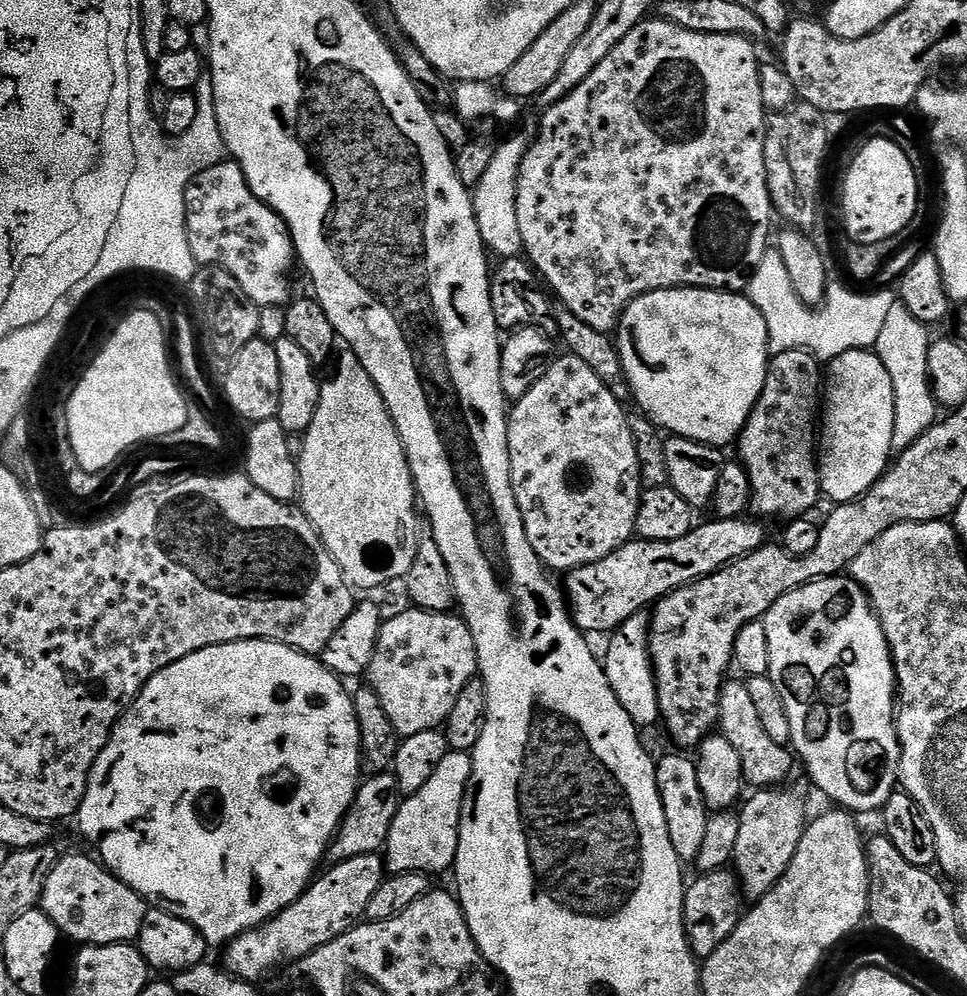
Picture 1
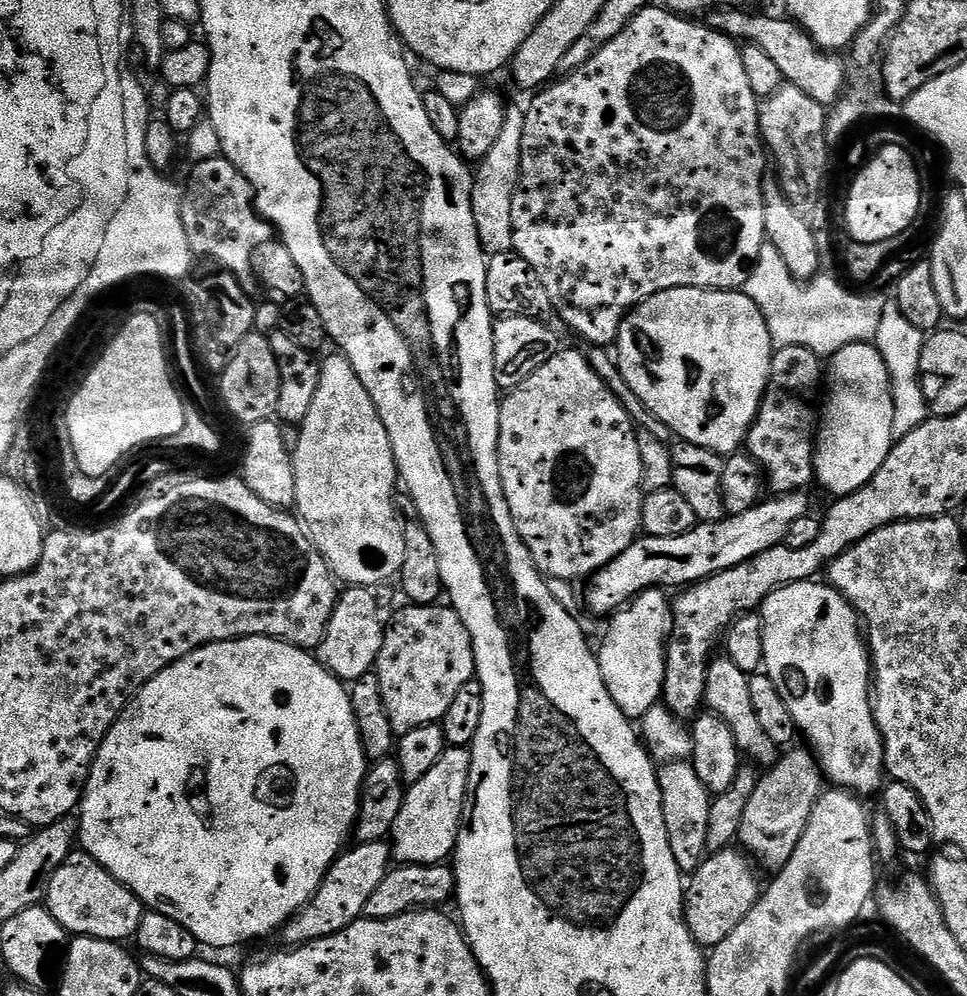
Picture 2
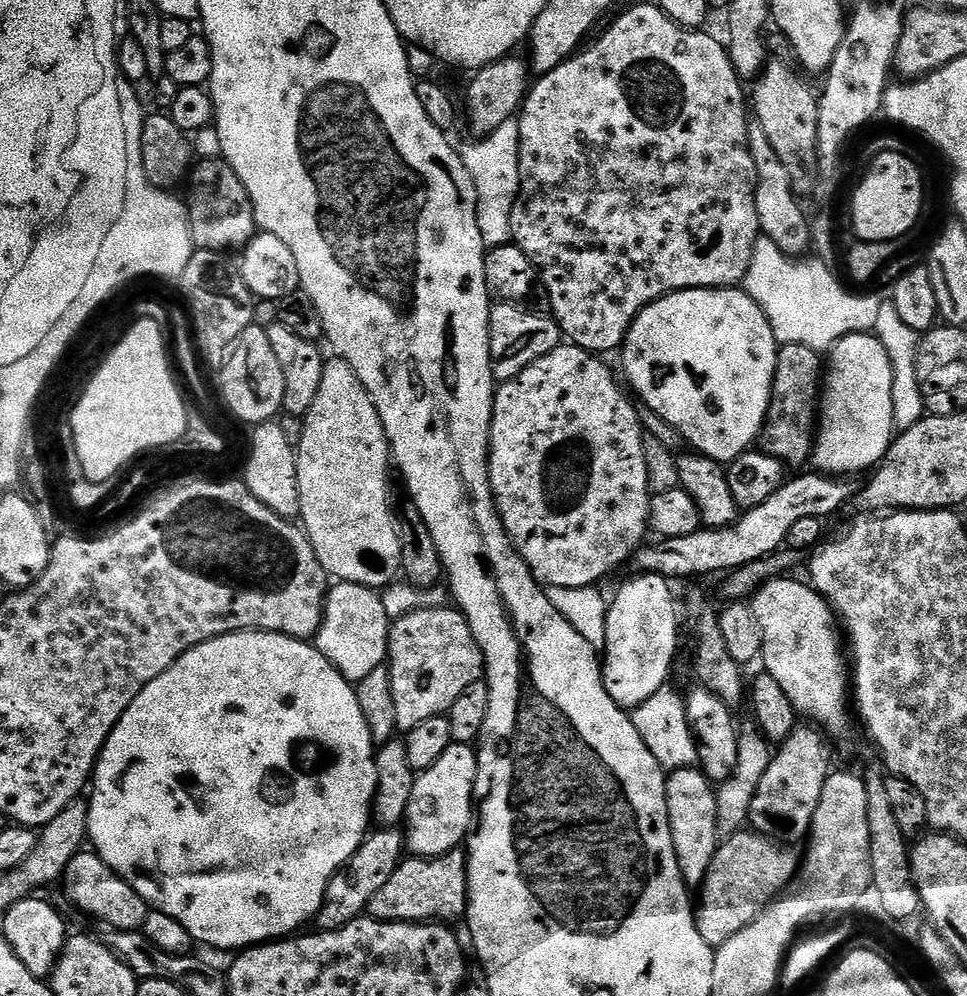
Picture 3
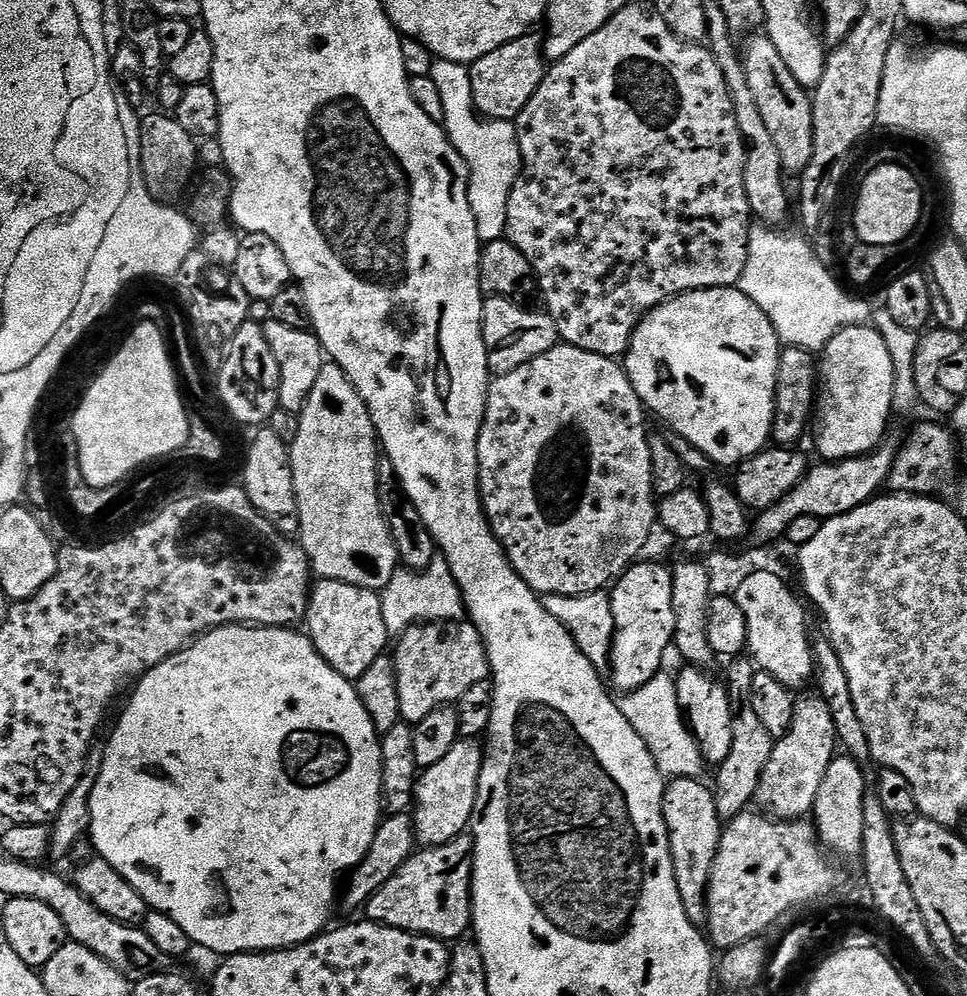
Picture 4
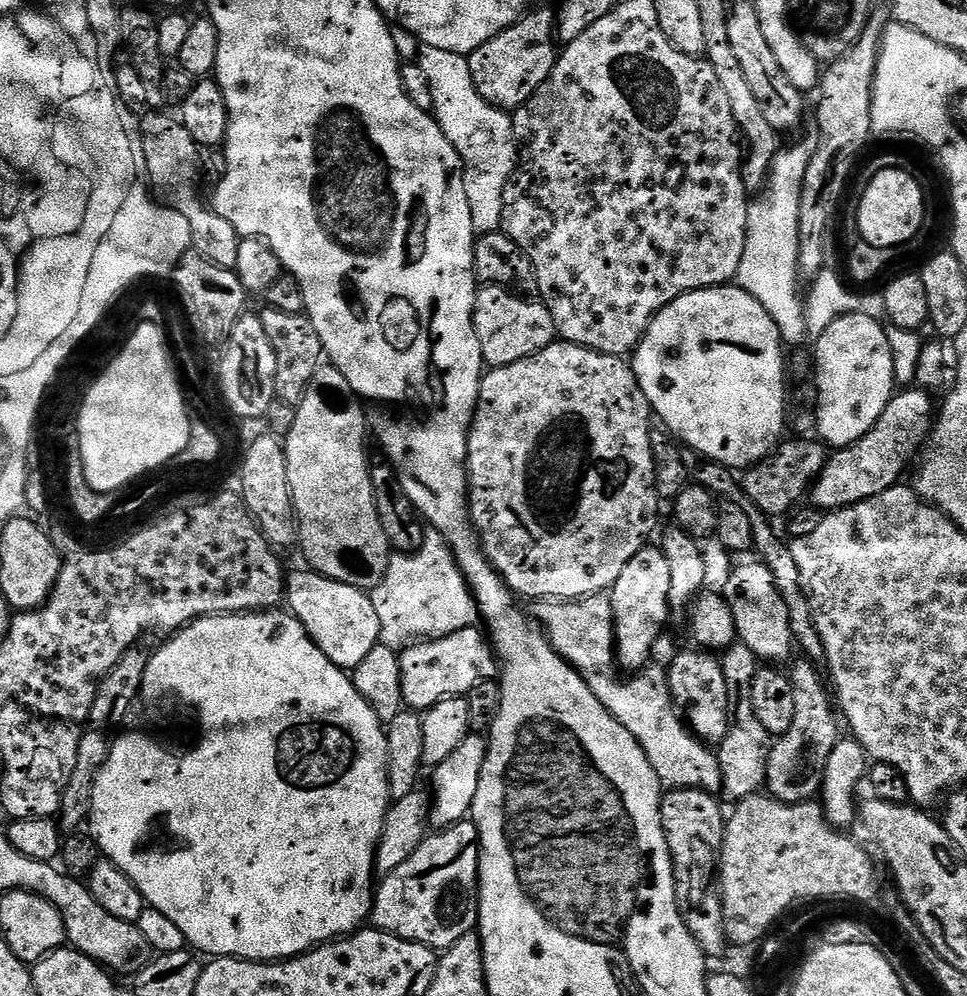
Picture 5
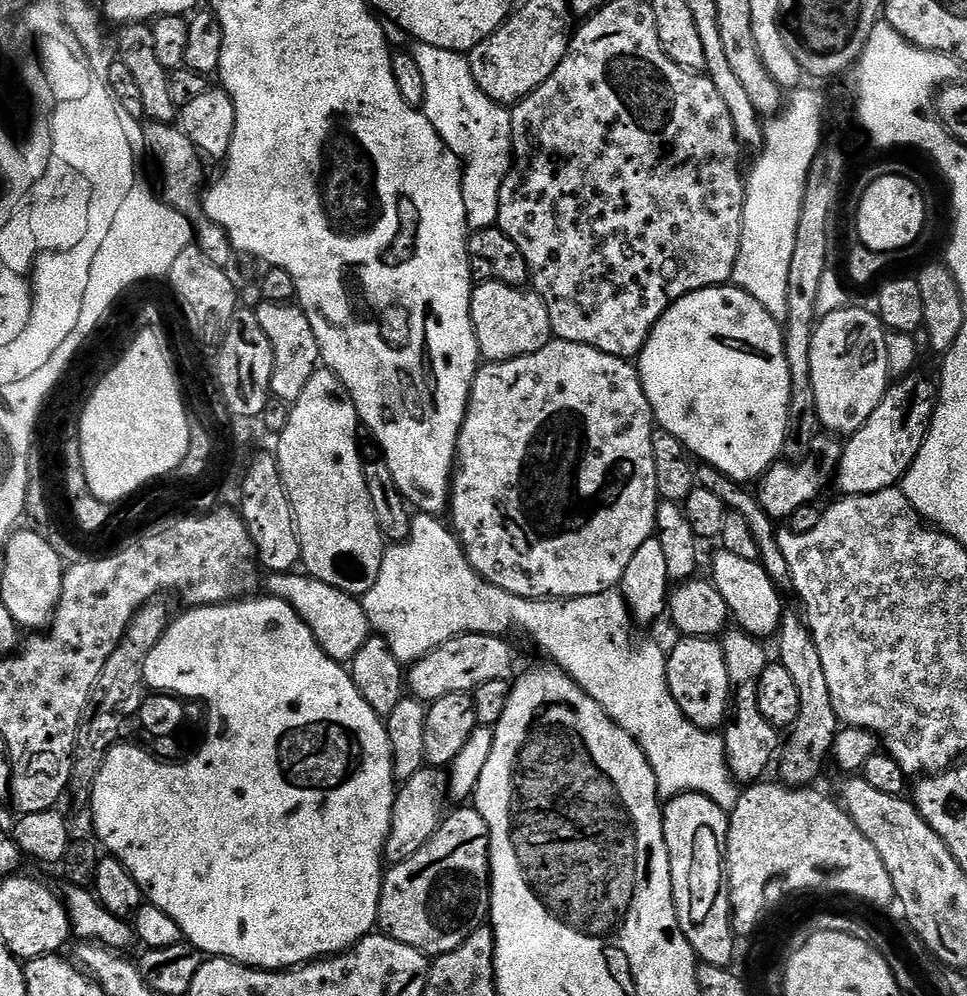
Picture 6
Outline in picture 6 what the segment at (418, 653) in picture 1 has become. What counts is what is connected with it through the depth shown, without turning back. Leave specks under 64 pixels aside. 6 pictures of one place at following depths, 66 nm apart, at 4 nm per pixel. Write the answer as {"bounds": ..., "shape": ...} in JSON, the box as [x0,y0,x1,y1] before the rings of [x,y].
{"bounds":[406,632,517,702],"shape":[[[468,632],[465,636],[455,636],[450,642],[430,650],[406,672],[406,688],[417,700],[431,702],[438,698],[446,698],[446,694],[458,694],[459,692],[473,693],[482,682],[491,682],[493,678],[502,678],[511,681],[517,675],[516,656],[512,648],[507,644],[504,636],[487,636],[477,632]]]}

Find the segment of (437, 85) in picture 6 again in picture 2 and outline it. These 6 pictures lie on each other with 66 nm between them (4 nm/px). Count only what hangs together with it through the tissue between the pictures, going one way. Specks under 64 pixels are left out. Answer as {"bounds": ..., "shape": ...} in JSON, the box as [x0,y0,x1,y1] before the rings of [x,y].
{"bounds":[472,106,524,256],"shape":[[[514,106],[508,108],[508,117],[502,126],[502,134],[498,142],[494,142],[494,150],[485,160],[479,161],[472,182],[472,209],[474,210],[474,226],[478,226],[480,245],[488,256],[512,251],[514,246],[514,222],[510,219],[510,210],[514,207],[514,190],[520,177],[522,162],[522,126],[524,112]]]}

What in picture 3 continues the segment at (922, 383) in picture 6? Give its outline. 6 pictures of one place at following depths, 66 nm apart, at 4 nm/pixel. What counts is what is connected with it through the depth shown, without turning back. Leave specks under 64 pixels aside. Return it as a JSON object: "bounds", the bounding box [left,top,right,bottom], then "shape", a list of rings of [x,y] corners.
{"bounds":[634,470,854,578],"shape":[[[815,470],[808,471],[793,475],[796,477],[793,480],[791,477],[781,488],[774,490],[774,494],[770,494],[770,498],[766,498],[766,502],[762,502],[762,506],[747,509],[740,519],[735,520],[730,526],[725,528],[701,527],[699,532],[686,534],[686,538],[661,539],[656,542],[660,544],[650,545],[651,543],[649,543],[637,551],[634,564],[637,564],[637,569],[640,572],[659,572],[660,575],[669,578],[675,578],[675,576],[708,576],[711,572],[728,572],[746,566],[755,560],[760,560],[764,556],[772,555],[787,545],[790,526],[795,526],[802,518],[818,518],[819,520],[829,518],[828,516],[834,515],[851,496],[853,499],[854,488],[852,492],[851,483],[853,481],[851,479],[825,476]]]}

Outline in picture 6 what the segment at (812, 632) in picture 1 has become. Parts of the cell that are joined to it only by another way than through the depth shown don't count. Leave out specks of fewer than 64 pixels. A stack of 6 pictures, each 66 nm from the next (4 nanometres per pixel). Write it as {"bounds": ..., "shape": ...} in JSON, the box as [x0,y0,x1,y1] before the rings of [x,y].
{"bounds":[710,550,786,638],"shape":[[[720,550],[712,556],[710,570],[713,586],[718,594],[722,594],[722,598],[726,598],[731,619],[739,627],[757,638],[772,638],[779,633],[780,620],[784,616],[786,605],[780,601],[781,589],[772,583],[759,560],[746,562],[742,558],[734,558],[734,554]]]}

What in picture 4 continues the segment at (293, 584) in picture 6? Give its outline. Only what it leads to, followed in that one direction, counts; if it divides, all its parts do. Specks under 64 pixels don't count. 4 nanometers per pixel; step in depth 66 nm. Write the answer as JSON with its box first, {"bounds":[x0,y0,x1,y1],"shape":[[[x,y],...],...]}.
{"bounds":[304,579,390,681],"shape":[[[317,579],[309,591],[307,614],[304,619],[307,635],[325,662],[338,674],[355,681],[367,667],[385,653],[390,634],[383,621],[380,595],[368,588]]]}

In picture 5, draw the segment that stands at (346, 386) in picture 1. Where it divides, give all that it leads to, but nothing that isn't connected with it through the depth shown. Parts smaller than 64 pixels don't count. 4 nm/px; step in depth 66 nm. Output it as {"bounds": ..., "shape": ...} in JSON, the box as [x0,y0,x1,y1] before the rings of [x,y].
{"bounds":[283,362,390,589],"shape":[[[324,362],[295,409],[293,429],[283,445],[292,505],[296,511],[299,551],[304,551],[311,571],[348,586],[374,589],[388,569],[390,545],[386,530],[382,530],[382,522],[378,522],[378,506],[374,506],[374,490],[370,486],[370,463],[364,453],[365,405],[337,368],[331,362]]]}

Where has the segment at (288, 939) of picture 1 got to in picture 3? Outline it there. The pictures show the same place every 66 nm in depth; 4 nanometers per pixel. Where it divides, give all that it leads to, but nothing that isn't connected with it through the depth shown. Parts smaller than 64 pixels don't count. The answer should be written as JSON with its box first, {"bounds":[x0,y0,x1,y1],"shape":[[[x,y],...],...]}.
{"bounds":[314,827,405,932],"shape":[[[399,827],[380,828],[373,831],[365,839],[364,845],[350,857],[347,864],[329,882],[324,892],[324,904],[320,907],[320,912],[314,921],[315,927],[321,932],[338,930],[351,920],[365,915],[370,898],[374,898],[374,894],[378,894],[378,890],[386,886],[386,878],[394,874],[394,870],[405,856],[404,833]]]}

